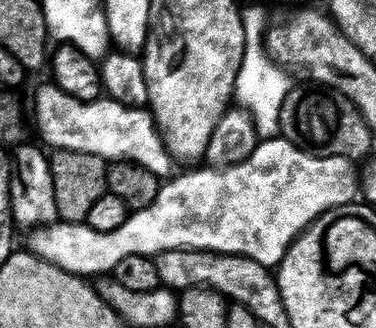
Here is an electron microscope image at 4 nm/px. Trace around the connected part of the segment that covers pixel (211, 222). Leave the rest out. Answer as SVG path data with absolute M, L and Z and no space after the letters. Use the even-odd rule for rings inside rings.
M268 139L257 144L249 157L243 158L223 172L209 172L208 181L200 173L188 173L177 181L169 180L158 199L150 207L137 209L128 221L113 233L95 233L88 224L57 223L35 230L31 252L78 277L91 278L94 273L111 274L122 259L130 255L155 258L175 249L207 249L209 253L233 253L249 257L269 267L279 267L292 248L293 241L324 213L343 205L351 205L356 197L356 169L353 162L341 157L318 157L304 152L299 145L283 139Z

